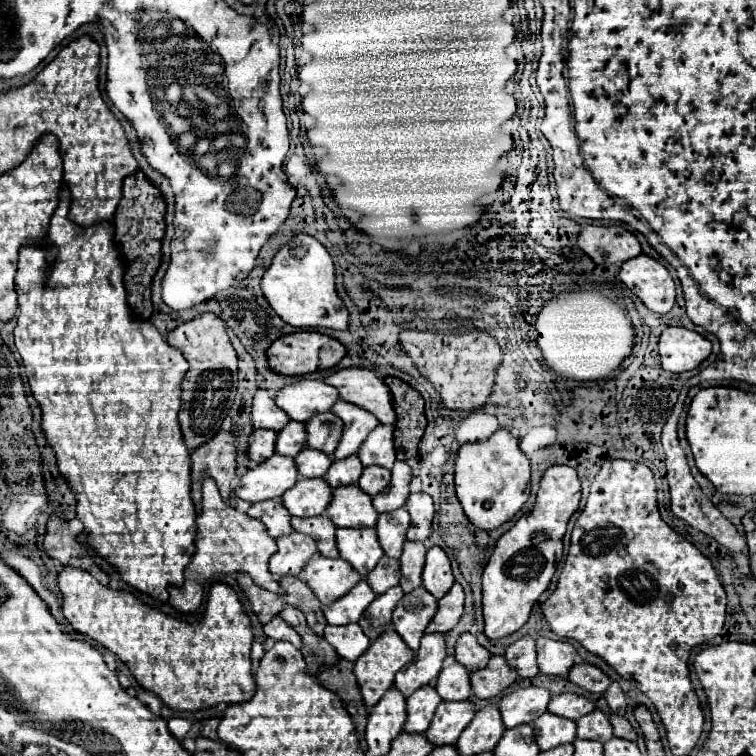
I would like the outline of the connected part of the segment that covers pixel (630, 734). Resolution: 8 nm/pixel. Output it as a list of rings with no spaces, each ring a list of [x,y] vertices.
[[[611,713],[609,715],[609,721],[613,725],[613,735],[615,737],[623,737],[623,739],[629,739],[629,741],[637,741],[637,733],[635,733],[635,729],[631,727],[631,723],[625,717]]]

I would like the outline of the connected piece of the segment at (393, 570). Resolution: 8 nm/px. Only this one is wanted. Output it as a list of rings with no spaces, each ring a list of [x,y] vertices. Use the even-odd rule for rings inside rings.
[[[383,555],[377,563],[377,567],[373,571],[367,573],[365,581],[371,585],[371,589],[375,591],[375,595],[385,593],[387,589],[399,585],[401,579],[401,571],[399,571],[399,561],[393,557]]]

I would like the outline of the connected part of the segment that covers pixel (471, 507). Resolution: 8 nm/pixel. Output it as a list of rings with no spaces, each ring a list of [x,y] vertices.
[[[495,431],[483,443],[467,443],[459,447],[455,459],[455,495],[465,517],[477,529],[489,531],[507,523],[529,499],[531,463],[519,449],[519,441],[507,431]]]

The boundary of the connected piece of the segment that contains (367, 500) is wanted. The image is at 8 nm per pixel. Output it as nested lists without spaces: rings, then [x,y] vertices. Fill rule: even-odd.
[[[343,485],[333,489],[333,497],[325,515],[337,527],[351,529],[375,527],[377,519],[377,511],[371,505],[371,497],[363,495],[363,491],[357,485]]]

